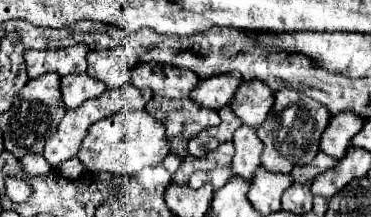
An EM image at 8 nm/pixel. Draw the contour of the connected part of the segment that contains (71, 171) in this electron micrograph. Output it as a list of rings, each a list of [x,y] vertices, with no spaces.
[[[72,157],[64,163],[60,163],[56,169],[60,171],[60,175],[66,175],[68,179],[78,179],[86,171],[86,165],[78,157]]]

